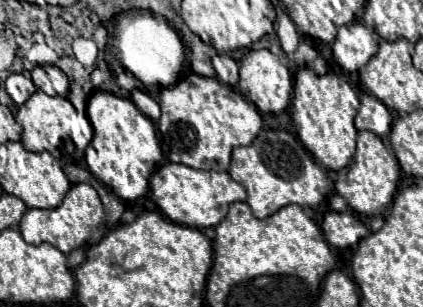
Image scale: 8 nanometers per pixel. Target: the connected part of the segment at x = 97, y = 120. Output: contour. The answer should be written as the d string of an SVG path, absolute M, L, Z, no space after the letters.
M95 91L91 95L87 103L87 117L93 125L93 139L85 151L89 171L125 201L143 197L149 187L149 177L162 161L155 123L143 115L131 99L115 97L107 91Z

